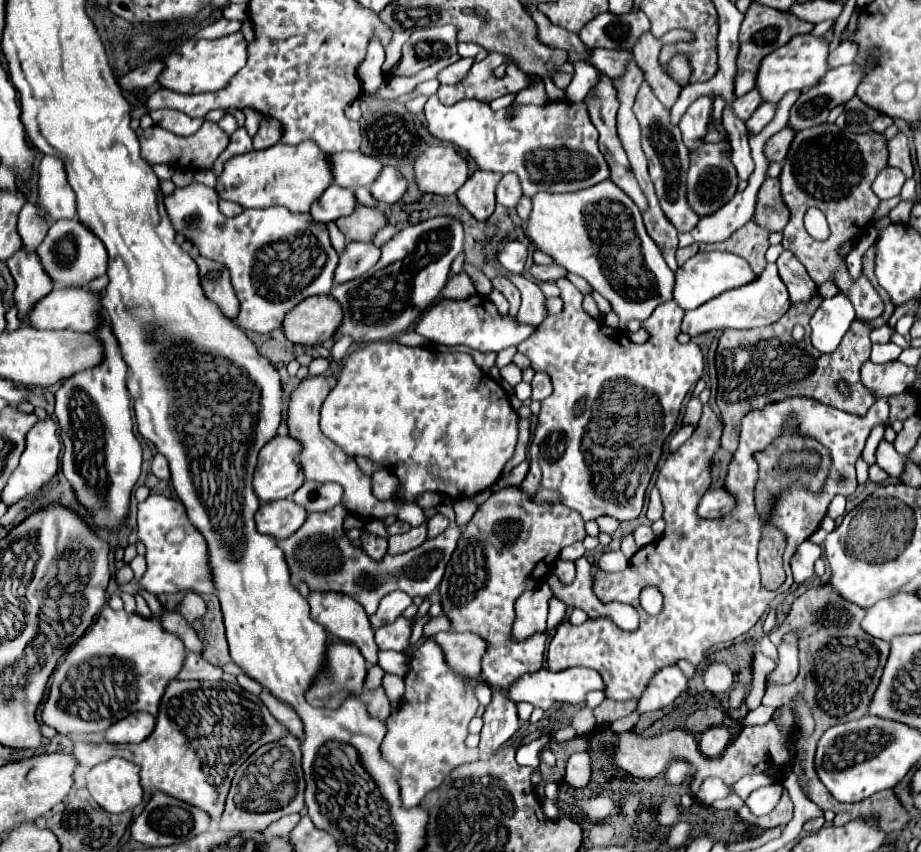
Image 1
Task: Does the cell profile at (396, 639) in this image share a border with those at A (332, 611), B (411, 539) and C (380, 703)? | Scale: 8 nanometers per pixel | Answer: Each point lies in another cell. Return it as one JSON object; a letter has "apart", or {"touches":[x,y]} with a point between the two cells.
{"A":{"touches":[375,640]},"B":"apart","C":"apart"}

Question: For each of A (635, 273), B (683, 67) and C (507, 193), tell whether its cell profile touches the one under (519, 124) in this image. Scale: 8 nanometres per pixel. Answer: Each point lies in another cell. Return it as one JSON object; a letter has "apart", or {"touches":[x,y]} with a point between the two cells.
{"A":{"touches":[569,192]},"B":"apart","C":{"touches":[518,180]}}

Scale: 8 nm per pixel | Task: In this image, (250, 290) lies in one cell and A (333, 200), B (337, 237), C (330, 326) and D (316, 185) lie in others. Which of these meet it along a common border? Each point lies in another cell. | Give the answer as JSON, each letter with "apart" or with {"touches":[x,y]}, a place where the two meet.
{"A":{"touches":[316,220]},"B":{"touches":[329,239]},"C":{"touches":[298,304]},"D":{"touches":[278,205]}}

